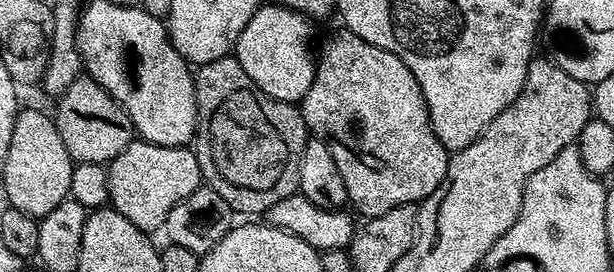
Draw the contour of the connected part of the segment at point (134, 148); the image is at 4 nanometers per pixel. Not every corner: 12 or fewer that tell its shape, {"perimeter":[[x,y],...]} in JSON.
{"perimeter":[[135,141],[109,206],[147,233],[203,183],[189,146]]}

